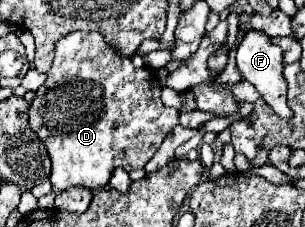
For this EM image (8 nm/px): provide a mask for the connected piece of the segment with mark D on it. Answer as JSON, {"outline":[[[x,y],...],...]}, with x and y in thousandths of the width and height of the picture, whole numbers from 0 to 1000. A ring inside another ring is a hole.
{"outline":[[[233,141],[180,194],[180,256],[154,352],[115,405],[95,467],[102,573],[141,617],[167,696],[167,811],[180,846],[233,819],[279,819],[292,837],[344,828],[377,740],[416,758],[469,740],[515,670],[541,599],[587,546],[580,485],[528,449],[528,379],[515,335],[482,291],[443,300],[430,256],[384,238],[325,141]]]}

